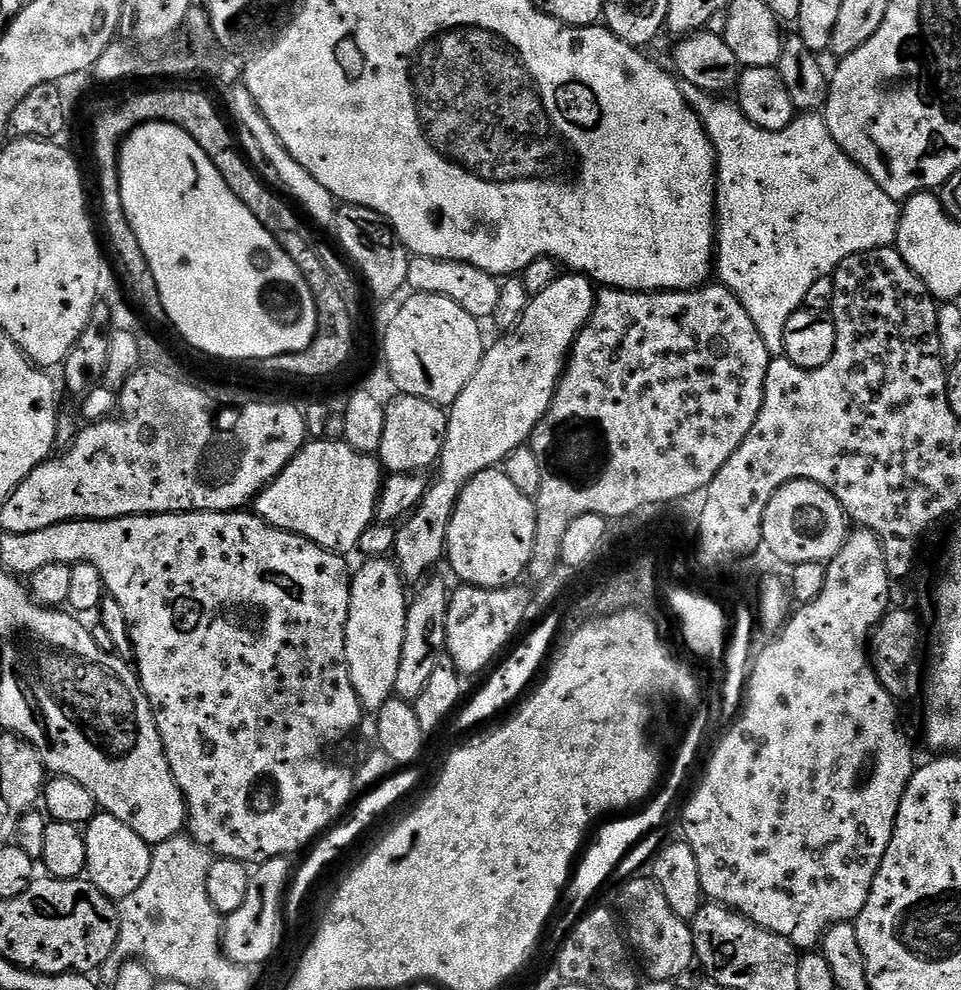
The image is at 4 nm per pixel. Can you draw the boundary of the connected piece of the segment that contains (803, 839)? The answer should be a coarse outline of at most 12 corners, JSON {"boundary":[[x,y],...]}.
{"boundary":[[857,527],[747,675],[682,832],[797,950],[855,922],[918,767]]}

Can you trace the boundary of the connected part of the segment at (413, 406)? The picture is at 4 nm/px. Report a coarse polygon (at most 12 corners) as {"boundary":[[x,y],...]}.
{"boundary":[[417,396],[387,401],[378,459],[389,473],[437,463],[448,412]]}

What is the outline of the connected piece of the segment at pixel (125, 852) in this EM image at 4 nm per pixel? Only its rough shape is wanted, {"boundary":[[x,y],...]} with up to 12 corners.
{"boundary":[[101,811],[83,829],[87,879],[125,900],[150,874],[152,848]]}

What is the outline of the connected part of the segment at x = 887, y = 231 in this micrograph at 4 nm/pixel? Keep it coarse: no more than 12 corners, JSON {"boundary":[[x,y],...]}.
{"boundary":[[685,80],[716,151],[714,268],[768,353],[901,205],[823,115],[777,132]]}

